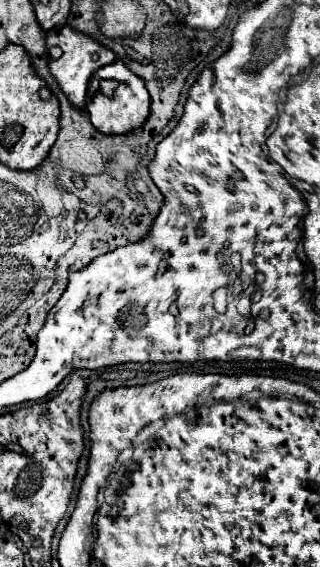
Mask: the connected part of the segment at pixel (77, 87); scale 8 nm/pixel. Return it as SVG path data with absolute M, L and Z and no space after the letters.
M64 25L60 31L50 31L50 33L46 33L46 43L48 43L48 47L58 45L58 47L64 51L62 57L56 59L56 61L50 61L48 67L50 67L52 75L58 79L58 83L60 83L62 91L66 93L66 97L68 97L78 109L84 109L86 87L88 87L90 75L92 75L96 69L100 69L100 67L110 65L112 61L116 61L116 53L114 53L112 49L104 47L102 43L98 43L96 39L92 39L90 35L78 31L78 29L74 29L74 27L70 27L70 25Z

